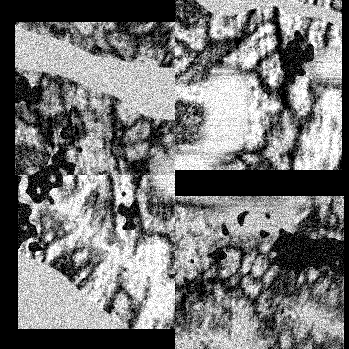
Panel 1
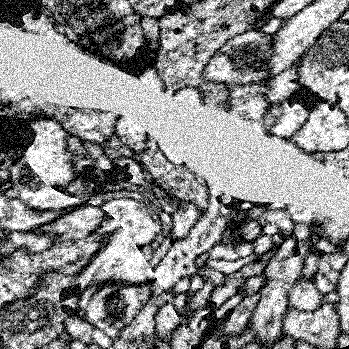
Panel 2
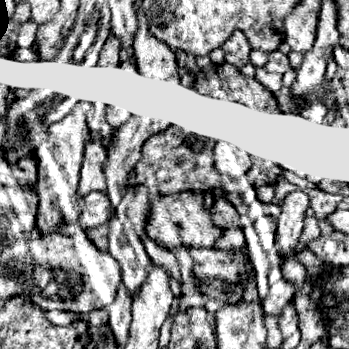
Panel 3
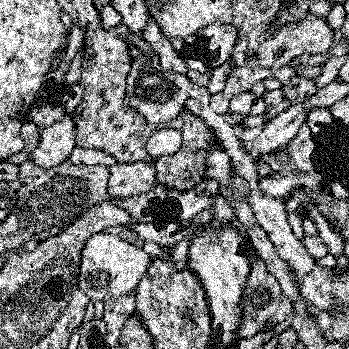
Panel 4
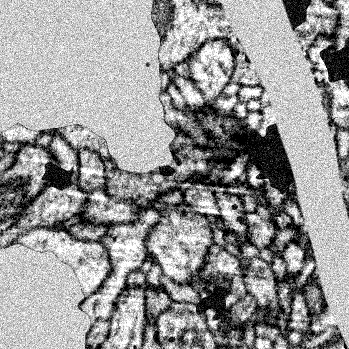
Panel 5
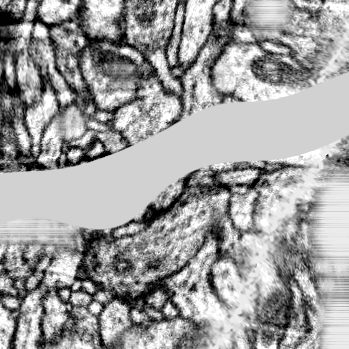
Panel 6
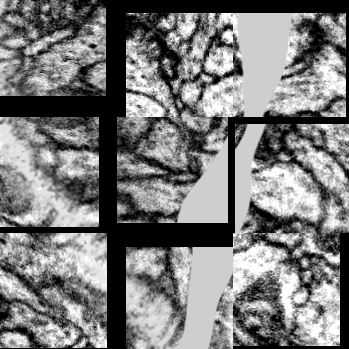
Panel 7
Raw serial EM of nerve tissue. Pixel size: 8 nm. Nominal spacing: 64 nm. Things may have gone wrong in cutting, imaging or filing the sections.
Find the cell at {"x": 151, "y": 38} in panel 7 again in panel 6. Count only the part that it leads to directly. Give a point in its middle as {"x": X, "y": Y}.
{"x": 169, "y": 242}

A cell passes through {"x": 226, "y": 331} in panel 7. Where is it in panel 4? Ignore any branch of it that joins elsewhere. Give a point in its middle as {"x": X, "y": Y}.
{"x": 111, "y": 268}

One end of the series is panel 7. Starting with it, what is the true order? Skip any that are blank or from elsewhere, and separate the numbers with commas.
7, 1, 3, 6, 5, 2, 4

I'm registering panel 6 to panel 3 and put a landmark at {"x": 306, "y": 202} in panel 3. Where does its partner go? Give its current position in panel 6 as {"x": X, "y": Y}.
{"x": 39, "y": 154}

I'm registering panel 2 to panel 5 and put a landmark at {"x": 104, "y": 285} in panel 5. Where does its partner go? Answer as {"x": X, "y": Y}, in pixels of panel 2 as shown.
{"x": 48, "y": 208}

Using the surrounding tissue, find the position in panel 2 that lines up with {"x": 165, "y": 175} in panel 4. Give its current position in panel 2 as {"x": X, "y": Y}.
{"x": 155, "y": 161}

